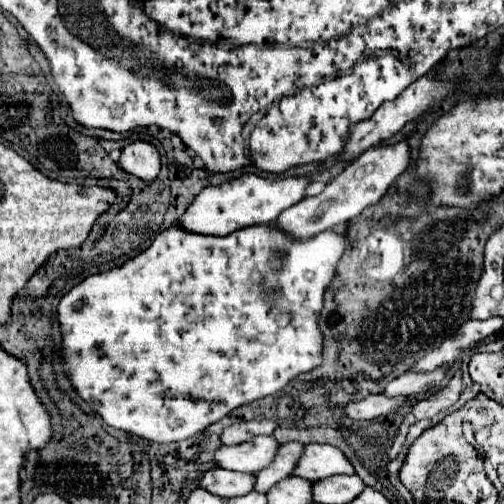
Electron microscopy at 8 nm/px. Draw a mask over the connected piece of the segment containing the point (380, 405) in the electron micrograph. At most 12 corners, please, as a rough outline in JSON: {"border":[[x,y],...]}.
{"border":[[373,394],[349,402],[345,414],[353,420],[373,420],[405,406],[407,396]]}

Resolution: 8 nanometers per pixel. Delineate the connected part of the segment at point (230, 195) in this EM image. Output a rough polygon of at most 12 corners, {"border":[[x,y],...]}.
{"border":[[243,174],[203,188],[179,224],[227,236],[271,224],[309,176]]}

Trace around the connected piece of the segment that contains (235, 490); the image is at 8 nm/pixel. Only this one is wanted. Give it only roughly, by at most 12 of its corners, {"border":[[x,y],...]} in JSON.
{"border":[[213,468],[199,486],[221,498],[249,494],[255,474]]}

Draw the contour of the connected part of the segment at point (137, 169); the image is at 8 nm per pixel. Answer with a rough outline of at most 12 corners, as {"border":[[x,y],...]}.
{"border":[[135,140],[123,148],[119,166],[151,182],[161,160],[151,142]]}

